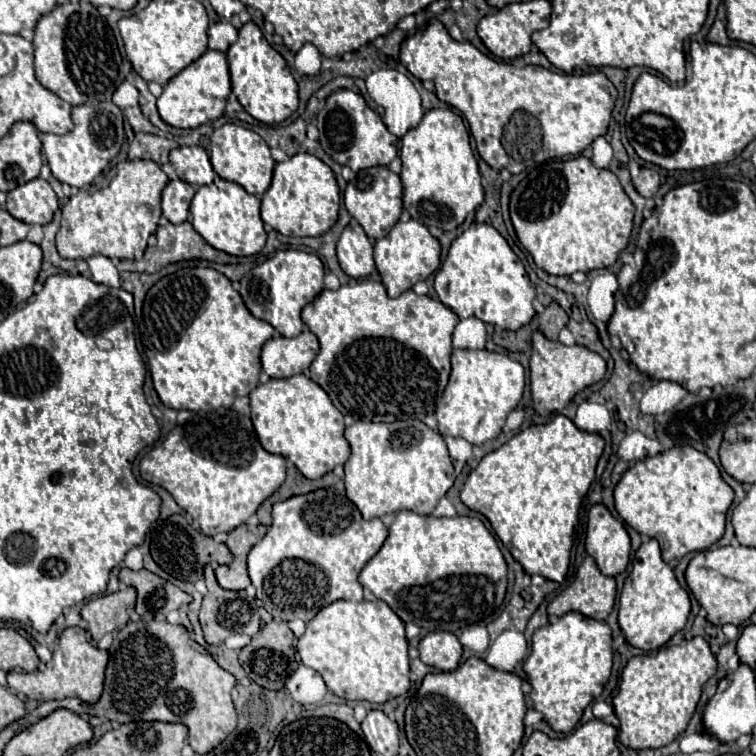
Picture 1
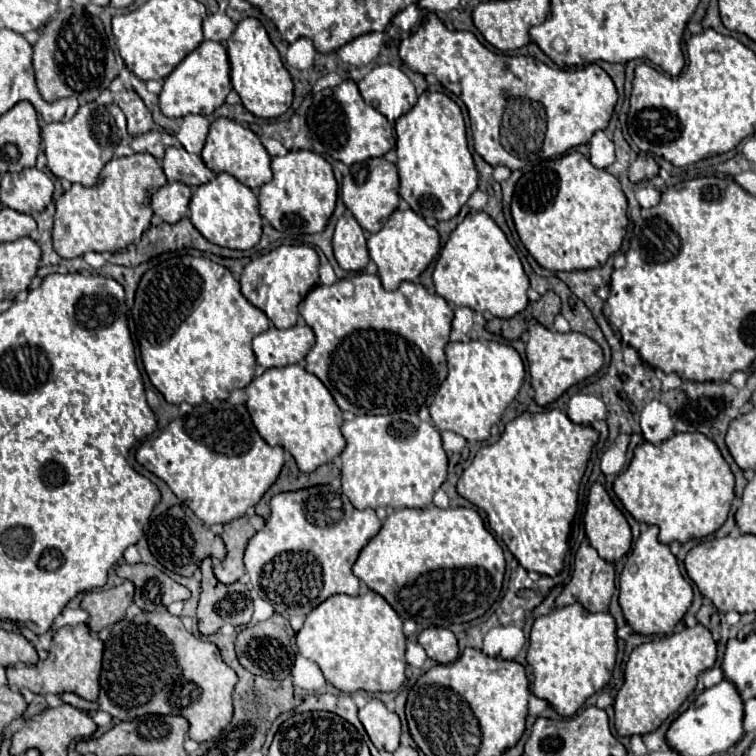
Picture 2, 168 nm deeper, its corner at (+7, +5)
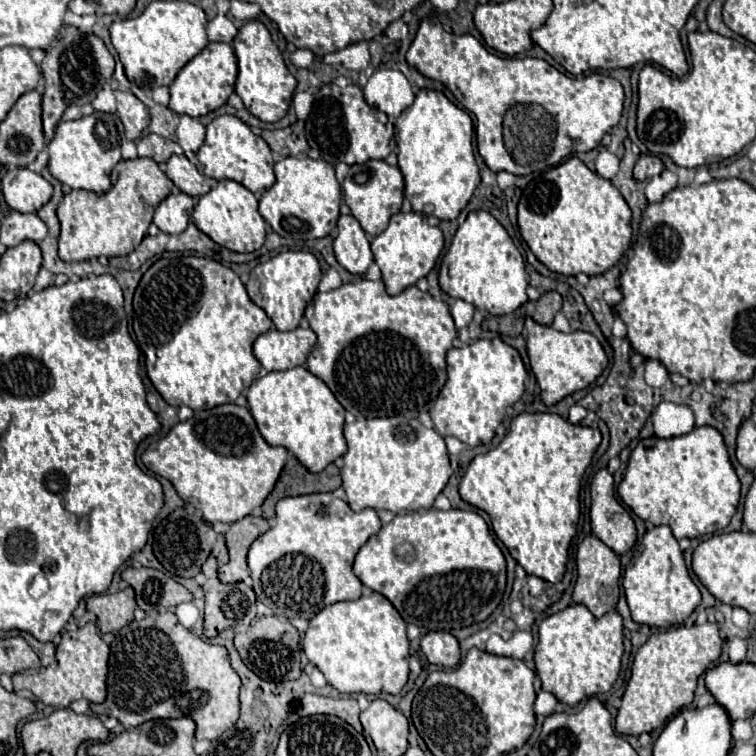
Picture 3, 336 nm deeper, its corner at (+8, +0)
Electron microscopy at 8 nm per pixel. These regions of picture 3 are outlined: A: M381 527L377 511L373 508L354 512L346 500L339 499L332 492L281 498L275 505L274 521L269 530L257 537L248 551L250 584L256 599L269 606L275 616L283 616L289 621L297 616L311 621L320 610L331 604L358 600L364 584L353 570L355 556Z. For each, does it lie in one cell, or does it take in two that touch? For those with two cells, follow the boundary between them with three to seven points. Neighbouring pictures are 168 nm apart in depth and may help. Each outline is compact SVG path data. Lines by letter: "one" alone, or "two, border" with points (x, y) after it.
A: one

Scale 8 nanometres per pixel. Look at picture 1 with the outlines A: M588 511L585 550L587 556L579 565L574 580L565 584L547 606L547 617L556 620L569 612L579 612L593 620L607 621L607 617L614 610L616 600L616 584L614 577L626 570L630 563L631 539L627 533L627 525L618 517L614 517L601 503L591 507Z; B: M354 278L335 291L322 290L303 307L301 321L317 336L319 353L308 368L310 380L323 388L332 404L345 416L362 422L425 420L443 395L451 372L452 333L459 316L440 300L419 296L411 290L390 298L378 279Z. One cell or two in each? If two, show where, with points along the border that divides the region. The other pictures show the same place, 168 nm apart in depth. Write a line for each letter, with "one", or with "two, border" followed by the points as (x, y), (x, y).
A: two, border (587, 555), (594, 560), (594, 564), (602, 573), (613, 578)
B: one

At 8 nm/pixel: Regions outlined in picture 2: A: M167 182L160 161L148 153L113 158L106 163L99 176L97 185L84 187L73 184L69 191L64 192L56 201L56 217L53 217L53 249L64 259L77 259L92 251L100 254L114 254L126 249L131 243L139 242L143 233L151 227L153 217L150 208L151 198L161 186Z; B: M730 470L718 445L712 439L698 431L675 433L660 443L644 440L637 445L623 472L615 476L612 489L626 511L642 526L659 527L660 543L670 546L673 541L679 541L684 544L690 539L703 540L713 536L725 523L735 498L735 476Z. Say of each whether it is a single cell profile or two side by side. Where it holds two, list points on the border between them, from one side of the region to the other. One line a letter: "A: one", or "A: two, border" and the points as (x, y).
A: one
B: one

